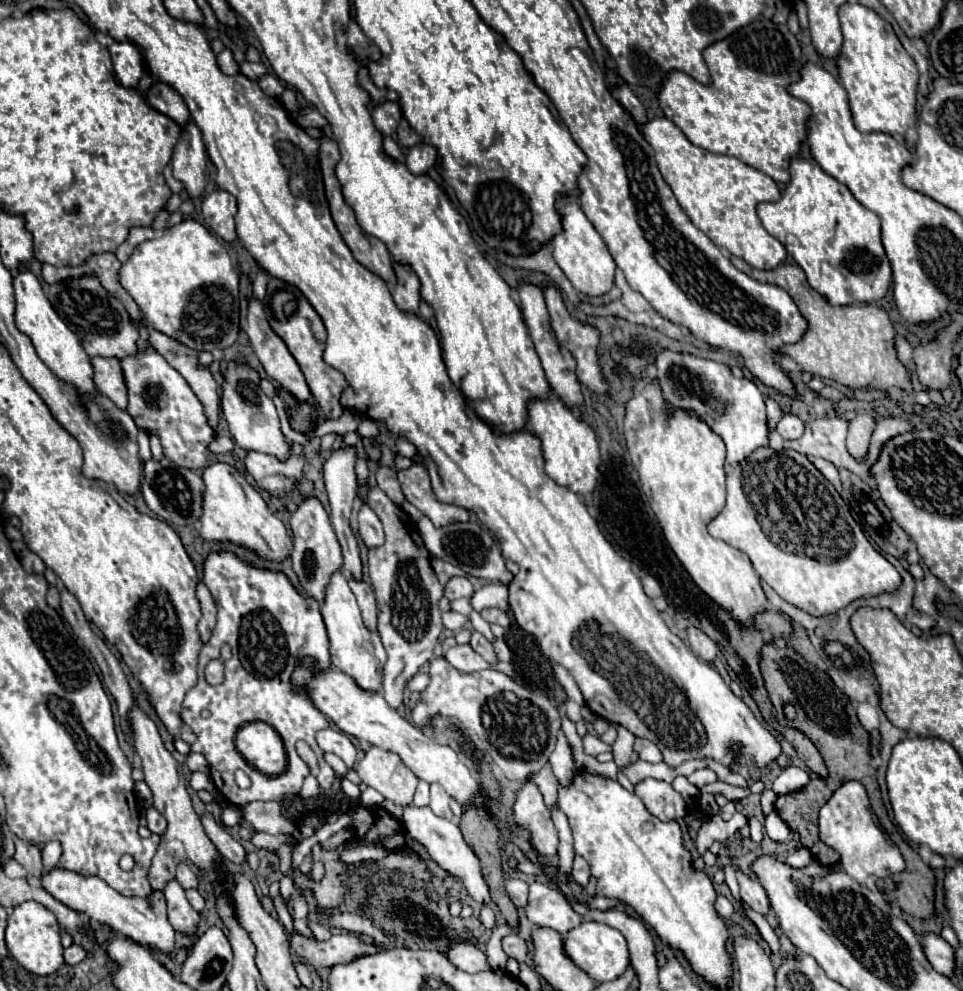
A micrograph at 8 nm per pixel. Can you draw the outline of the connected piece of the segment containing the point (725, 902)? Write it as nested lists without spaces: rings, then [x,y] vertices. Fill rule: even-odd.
[[[718,896],[718,900],[716,900],[716,910],[718,910],[718,914],[724,916],[724,918],[734,918],[734,906],[732,906],[732,902],[730,902],[728,898],[724,898],[724,896]]]

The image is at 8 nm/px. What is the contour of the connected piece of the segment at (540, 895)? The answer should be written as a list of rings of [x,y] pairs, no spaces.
[[[548,882],[530,884],[526,914],[534,926],[552,928],[562,936],[582,922],[582,914],[572,908],[568,894]]]

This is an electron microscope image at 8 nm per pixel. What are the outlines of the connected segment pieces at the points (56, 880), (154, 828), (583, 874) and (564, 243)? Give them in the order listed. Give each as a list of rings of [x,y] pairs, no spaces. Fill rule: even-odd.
[[[52,868],[52,872],[44,874],[40,878],[42,888],[50,892],[56,900],[66,904],[68,908],[88,916],[90,920],[102,922],[110,926],[114,932],[132,938],[134,942],[150,948],[150,950],[160,950],[162,954],[172,954],[174,952],[174,928],[170,926],[166,918],[166,898],[162,892],[154,892],[150,898],[126,898],[106,886],[100,878],[94,876],[80,876],[70,870],[60,870]]]
[[[154,806],[146,808],[146,820],[148,820],[148,828],[154,834],[164,834],[166,832],[166,818],[162,818],[162,814],[158,814],[158,810],[154,810]]]
[[[578,858],[574,860],[574,870],[572,870],[572,876],[574,876],[574,882],[578,882],[582,888],[586,888],[588,880],[590,880],[590,866],[584,858]]]
[[[564,198],[558,202],[558,210],[562,214],[562,234],[554,236],[552,244],[552,254],[566,278],[572,282],[572,286],[586,294],[586,296],[604,296],[610,292],[614,286],[614,272],[616,272],[616,262],[612,260],[604,240],[592,226],[592,222],[586,218],[586,214],[580,210],[578,202],[574,198]]]

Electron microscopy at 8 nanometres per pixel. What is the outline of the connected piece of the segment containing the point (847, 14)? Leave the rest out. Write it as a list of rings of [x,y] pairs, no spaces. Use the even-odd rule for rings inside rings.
[[[844,4],[840,8],[840,24],[844,46],[836,64],[840,82],[850,98],[850,110],[856,128],[860,132],[884,132],[902,138],[906,130],[914,128],[918,122],[918,70],[914,60],[902,48],[892,26],[862,4]]]

